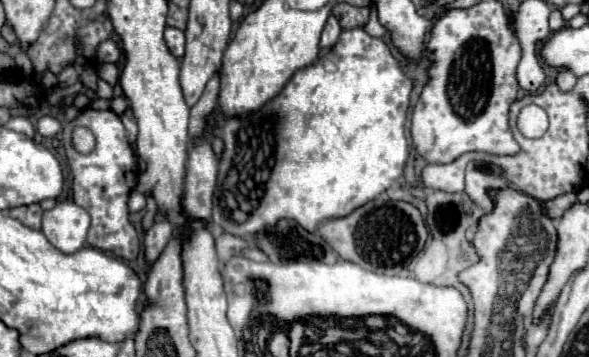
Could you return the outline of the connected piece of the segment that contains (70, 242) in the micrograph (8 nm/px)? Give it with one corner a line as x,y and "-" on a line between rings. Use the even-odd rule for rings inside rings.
70,200
56,202
52,210
44,212
42,232
50,244
64,254
72,254
84,246
88,228
90,214

